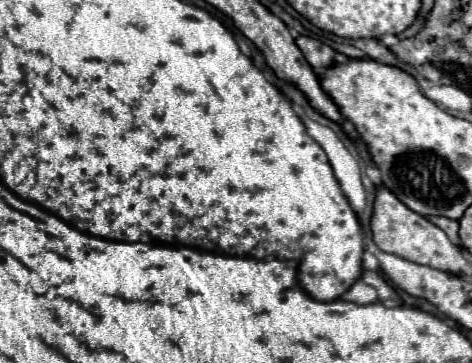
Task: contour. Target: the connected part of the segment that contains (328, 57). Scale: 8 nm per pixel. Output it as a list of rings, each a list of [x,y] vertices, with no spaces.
[[[297,36],[297,38],[295,38],[295,44],[299,46],[299,50],[303,52],[305,60],[307,60],[315,70],[323,70],[323,68],[327,68],[329,64],[335,62],[335,58],[333,58],[335,50],[329,48],[327,44],[311,38],[311,36]]]

